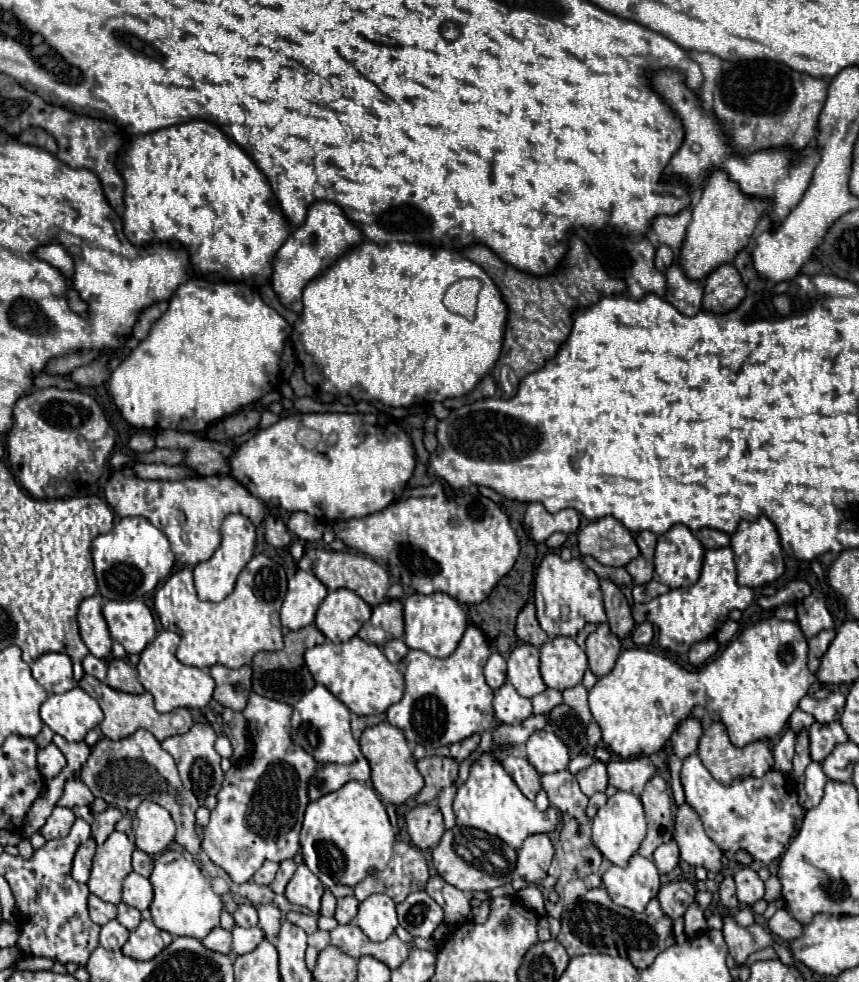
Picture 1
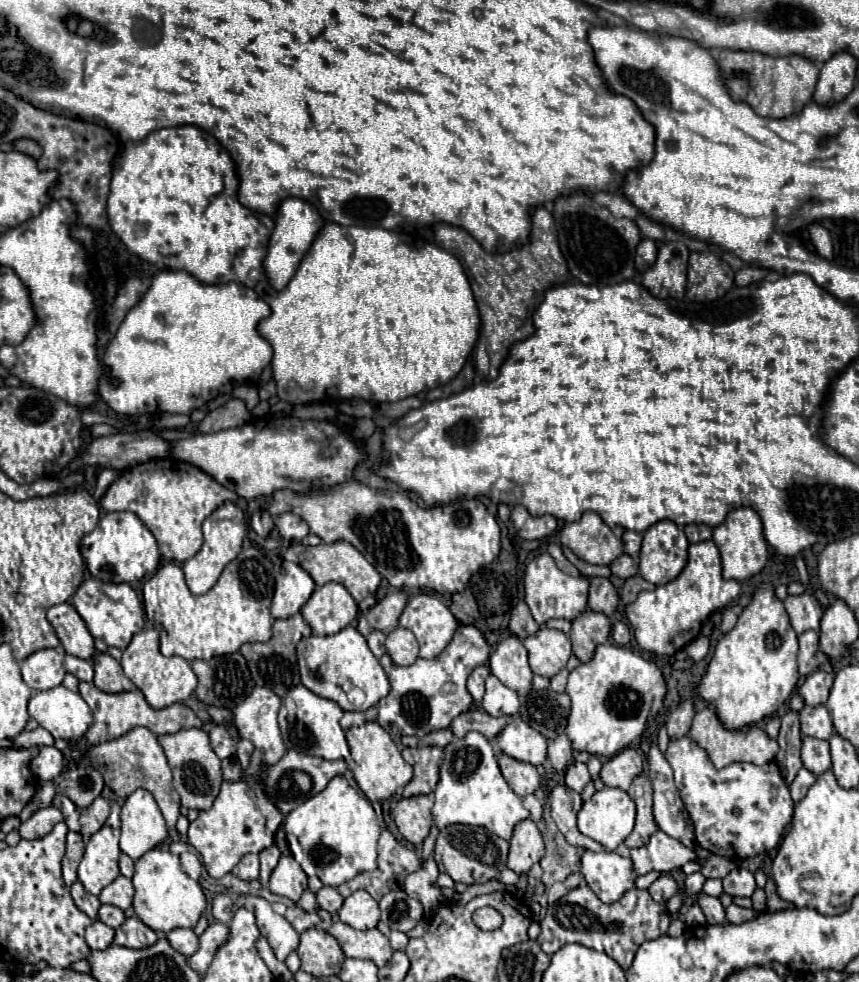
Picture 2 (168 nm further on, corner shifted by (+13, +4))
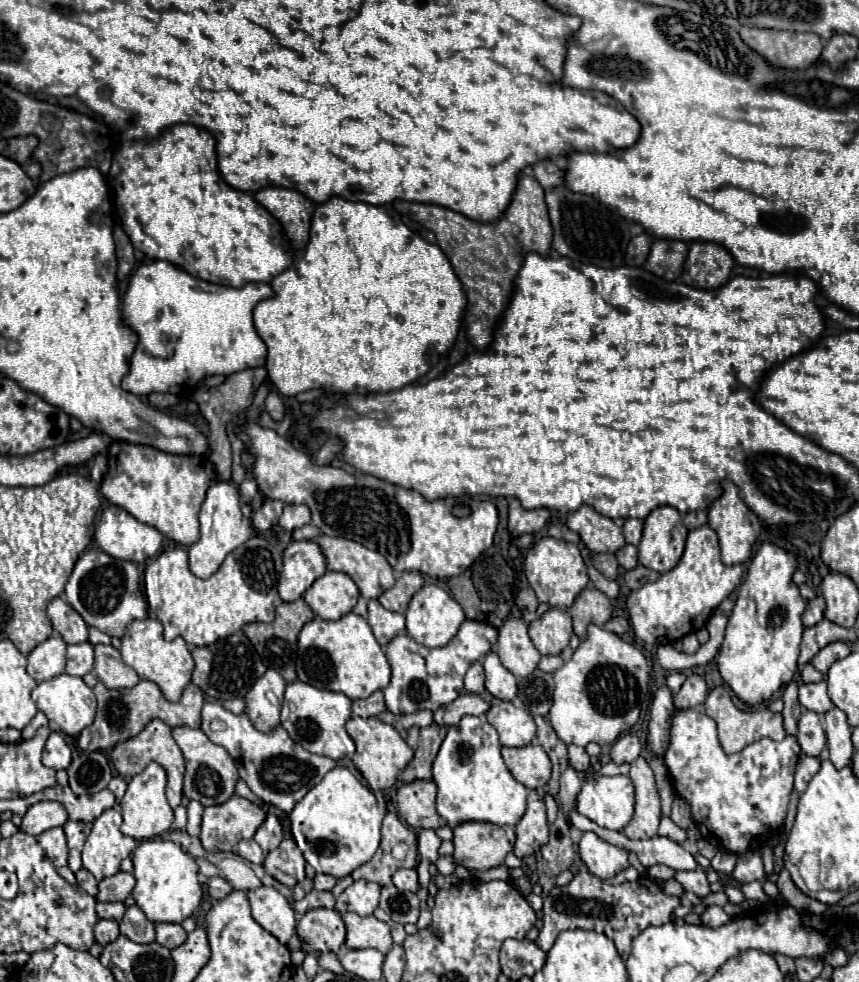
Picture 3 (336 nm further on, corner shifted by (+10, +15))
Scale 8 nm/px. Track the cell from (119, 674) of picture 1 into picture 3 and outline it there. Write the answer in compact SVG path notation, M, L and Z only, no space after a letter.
M94 645L92 673L108 689L124 689L124 687L132 687L140 681L136 671L122 661L120 651L114 649L112 645Z

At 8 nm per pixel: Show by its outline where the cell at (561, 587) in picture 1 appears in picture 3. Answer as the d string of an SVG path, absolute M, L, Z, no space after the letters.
M542 537L528 549L524 573L538 601L552 607L570 607L576 595L588 585L588 567L580 555L580 549L570 541L554 537Z

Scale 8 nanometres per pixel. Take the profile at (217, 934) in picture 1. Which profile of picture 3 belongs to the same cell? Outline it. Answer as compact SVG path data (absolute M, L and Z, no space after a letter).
M156 923L156 943L174 949L186 941L186 931L176 923Z

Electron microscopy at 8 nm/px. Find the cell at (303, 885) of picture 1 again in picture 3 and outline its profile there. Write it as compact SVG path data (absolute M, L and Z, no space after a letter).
M284 837L282 843L272 849L264 859L266 873L288 887L294 887L298 881L304 879L304 865L306 861L293 837Z

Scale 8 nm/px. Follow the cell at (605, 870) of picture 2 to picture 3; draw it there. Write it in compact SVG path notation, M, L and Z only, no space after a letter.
M586 831L578 843L578 855L588 871L600 879L614 877L628 867L628 853L616 845L602 841L596 833Z

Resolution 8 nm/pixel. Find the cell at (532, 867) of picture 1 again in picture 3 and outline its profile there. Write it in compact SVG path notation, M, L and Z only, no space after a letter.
M530 789L528 793L528 809L524 817L516 825L516 857L526 857L536 853L542 845L548 843L548 821L546 821L546 805L538 791Z

